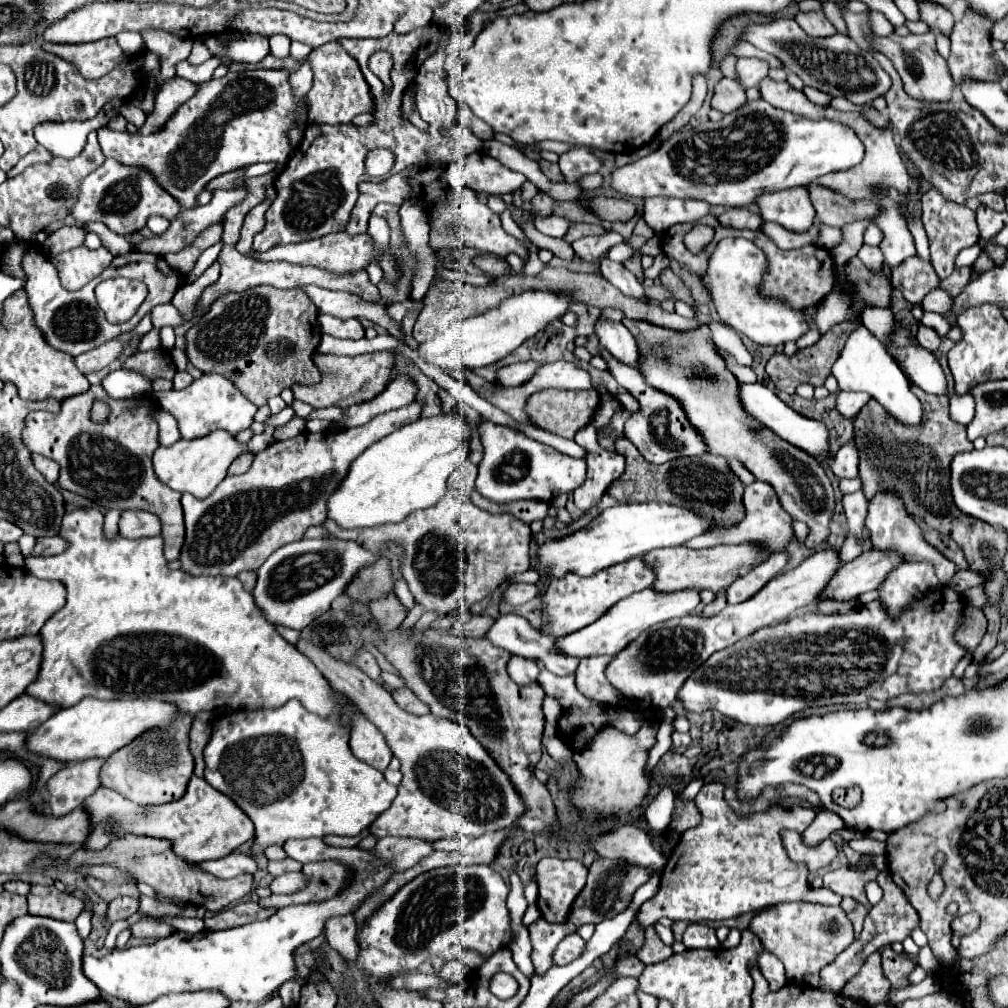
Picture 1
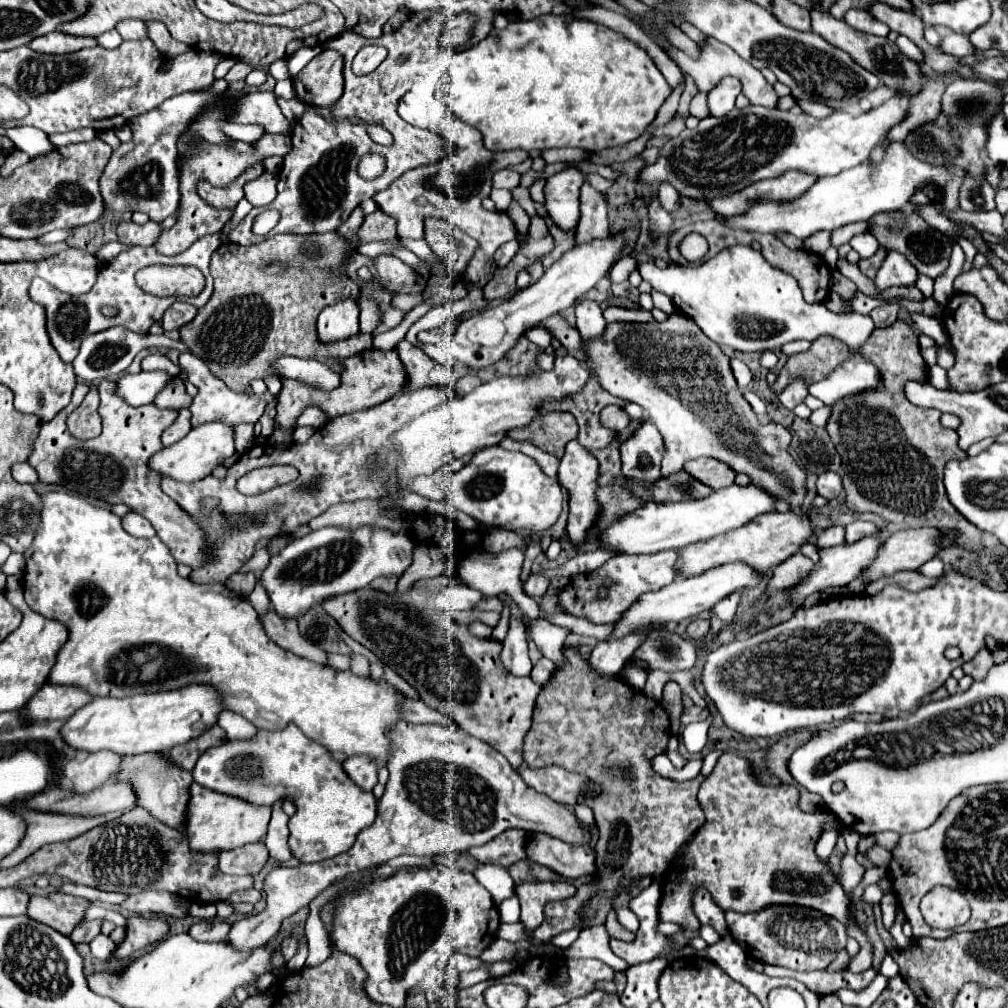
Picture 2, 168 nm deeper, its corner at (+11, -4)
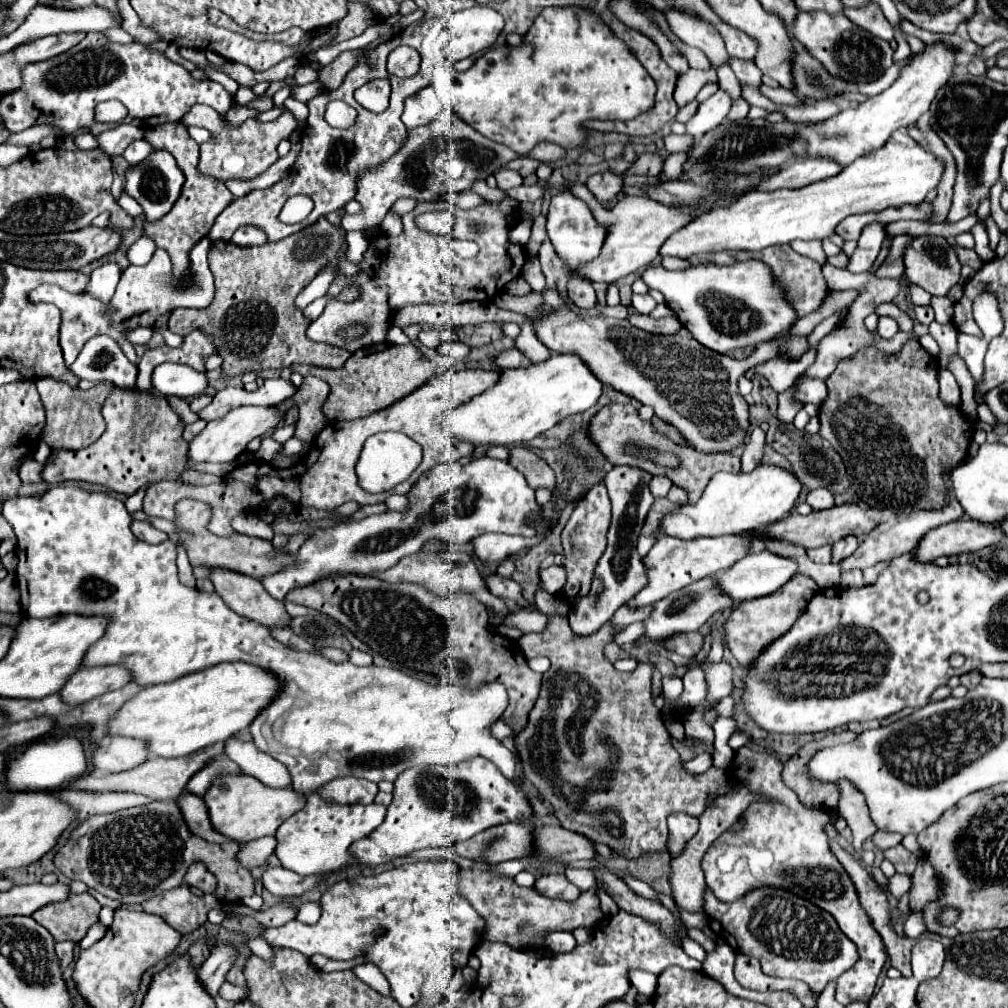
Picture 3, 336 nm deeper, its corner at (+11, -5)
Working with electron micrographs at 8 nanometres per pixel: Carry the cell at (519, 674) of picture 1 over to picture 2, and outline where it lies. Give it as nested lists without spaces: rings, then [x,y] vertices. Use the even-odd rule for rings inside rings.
[[[511,617],[511,627],[509,633],[503,641],[503,651],[501,651],[501,663],[505,669],[517,677],[527,677],[531,673],[531,659],[527,655],[527,633],[521,621]]]

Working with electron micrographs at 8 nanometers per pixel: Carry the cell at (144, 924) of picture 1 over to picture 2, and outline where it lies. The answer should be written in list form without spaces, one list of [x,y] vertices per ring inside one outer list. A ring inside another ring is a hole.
[[[129,917],[127,919],[127,937],[115,949],[111,957],[115,959],[129,959],[135,951],[143,949],[145,945],[159,941],[167,935],[167,923],[161,919],[143,919],[143,917]]]

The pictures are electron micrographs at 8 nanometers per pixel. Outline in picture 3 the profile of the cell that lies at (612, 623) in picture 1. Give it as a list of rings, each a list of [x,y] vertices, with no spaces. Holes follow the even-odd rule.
[[[761,550],[761,552],[751,552],[747,554],[743,560],[739,560],[731,570],[719,572],[717,574],[717,582],[721,586],[721,590],[731,596],[733,600],[741,602],[741,600],[751,600],[751,598],[761,598],[765,594],[773,594],[777,592],[781,586],[785,586],[785,582],[789,582],[789,578],[793,578],[797,574],[797,562],[791,558],[783,558],[777,556],[773,552]]]

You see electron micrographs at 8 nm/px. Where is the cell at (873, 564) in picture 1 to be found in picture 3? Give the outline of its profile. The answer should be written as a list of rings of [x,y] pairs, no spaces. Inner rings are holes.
[[[957,520],[945,526],[939,526],[923,536],[919,546],[915,548],[917,560],[933,562],[939,556],[955,556],[977,552],[989,544],[1001,542],[1005,534],[997,530],[997,526],[989,526],[977,520]]]

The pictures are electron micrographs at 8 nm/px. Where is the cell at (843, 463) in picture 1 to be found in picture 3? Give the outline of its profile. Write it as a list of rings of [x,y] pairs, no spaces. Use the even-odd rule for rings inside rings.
[[[817,488],[817,490],[811,490],[807,494],[807,504],[813,510],[825,510],[825,508],[833,508],[835,500],[833,500],[833,494],[827,488]]]

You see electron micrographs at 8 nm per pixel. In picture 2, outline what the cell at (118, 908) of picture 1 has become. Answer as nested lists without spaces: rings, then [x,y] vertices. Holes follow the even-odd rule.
[[[95,919],[95,921],[83,921],[83,925],[77,925],[69,937],[73,939],[73,943],[83,943],[83,941],[89,943],[99,933],[101,933],[101,919]]]

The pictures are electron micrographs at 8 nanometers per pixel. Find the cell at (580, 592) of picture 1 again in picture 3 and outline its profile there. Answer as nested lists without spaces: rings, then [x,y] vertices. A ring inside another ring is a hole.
[[[661,536],[657,544],[651,548],[651,552],[643,558],[647,566],[649,584],[633,598],[629,600],[629,606],[645,606],[653,604],[665,596],[669,596],[675,590],[681,590],[683,586],[697,582],[705,576],[717,574],[721,570],[729,570],[737,558],[743,558],[751,550],[751,542],[743,536],[715,536],[715,538],[693,538],[689,542],[681,538],[669,538]]]

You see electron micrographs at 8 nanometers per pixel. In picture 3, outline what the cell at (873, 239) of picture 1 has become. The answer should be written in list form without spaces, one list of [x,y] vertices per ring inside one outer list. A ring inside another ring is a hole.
[[[873,222],[873,224],[865,226],[865,230],[861,232],[857,250],[849,258],[847,270],[853,274],[867,272],[871,268],[871,264],[875,262],[883,240],[885,240],[885,224],[883,222]]]

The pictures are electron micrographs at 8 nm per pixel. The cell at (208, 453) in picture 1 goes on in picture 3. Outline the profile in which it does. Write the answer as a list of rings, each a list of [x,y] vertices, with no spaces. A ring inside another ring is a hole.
[[[241,406],[231,410],[227,416],[211,420],[207,428],[189,442],[189,458],[195,462],[233,462],[237,460],[245,450],[247,444],[257,438],[265,436],[271,430],[275,430],[285,420],[285,410],[279,410],[277,406]]]

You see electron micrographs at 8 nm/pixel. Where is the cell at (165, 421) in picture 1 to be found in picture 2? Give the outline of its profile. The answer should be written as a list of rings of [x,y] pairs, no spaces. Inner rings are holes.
[[[179,409],[177,419],[175,419],[173,425],[171,425],[169,429],[165,429],[165,433],[163,433],[163,445],[165,445],[165,447],[177,443],[181,437],[185,437],[185,435],[189,433],[189,429],[191,429],[189,419],[191,419],[189,409]]]

